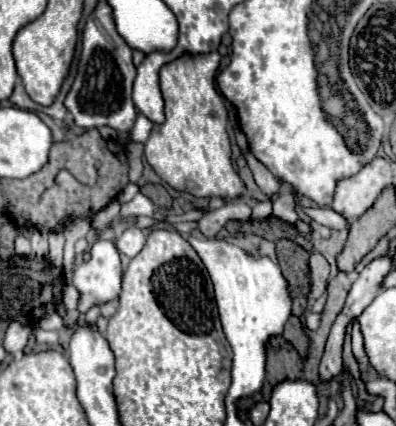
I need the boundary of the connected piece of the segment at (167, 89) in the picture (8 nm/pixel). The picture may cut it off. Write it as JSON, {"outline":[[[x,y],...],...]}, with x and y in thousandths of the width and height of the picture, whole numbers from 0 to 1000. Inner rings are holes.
{"outline":[[[465,122],[409,155],[404,207],[419,239],[419,286],[389,291],[384,315],[364,338],[364,362],[384,399],[434,441],[470,446],[500,465],[601,465],[616,446],[616,432],[581,376],[581,324],[571,310],[576,263],[566,230],[540,197],[551,155],[551,122]]]}

